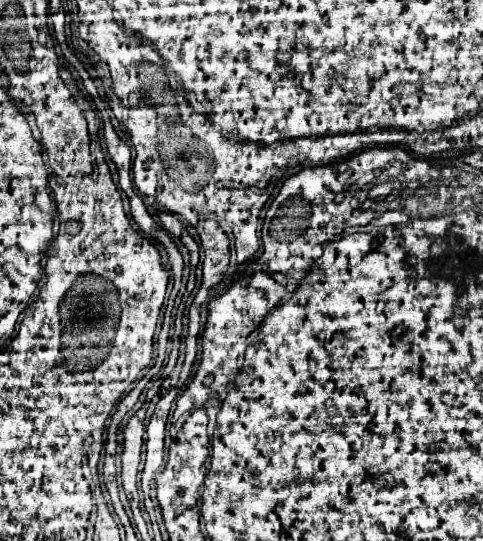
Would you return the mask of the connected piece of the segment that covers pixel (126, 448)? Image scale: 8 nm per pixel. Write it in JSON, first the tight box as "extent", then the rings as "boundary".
{"extent":[122,418,144,482],"boundary":[[[130,418],[126,422],[126,428],[122,430],[124,446],[122,446],[122,482],[136,482],[138,476],[138,464],[140,464],[140,448],[142,448],[142,434],[144,424]]]}

